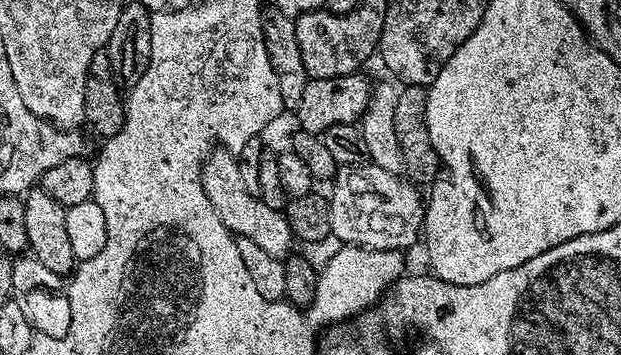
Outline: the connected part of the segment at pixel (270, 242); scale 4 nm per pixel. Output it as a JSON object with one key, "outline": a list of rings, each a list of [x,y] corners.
{"outline":[[[212,151],[202,165],[199,177],[205,190],[205,198],[209,198],[209,206],[217,210],[217,218],[221,218],[221,222],[231,231],[232,236],[249,238],[249,242],[261,246],[265,254],[280,258],[286,257],[292,251],[293,237],[286,215],[277,210],[269,210],[269,206],[260,202],[258,196],[249,194],[249,190],[245,190],[239,161],[230,151]]]}

